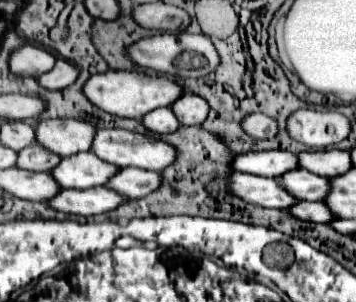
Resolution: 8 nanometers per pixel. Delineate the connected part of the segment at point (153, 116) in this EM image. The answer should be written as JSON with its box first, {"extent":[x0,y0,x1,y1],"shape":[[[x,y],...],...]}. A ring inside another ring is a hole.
{"extent":[140,107,180,135],"shape":[[[160,107],[160,109],[152,111],[150,115],[144,115],[144,119],[140,119],[140,121],[148,131],[160,133],[160,135],[172,133],[172,131],[176,131],[180,127],[176,115],[172,111],[168,111],[168,107]]]}

